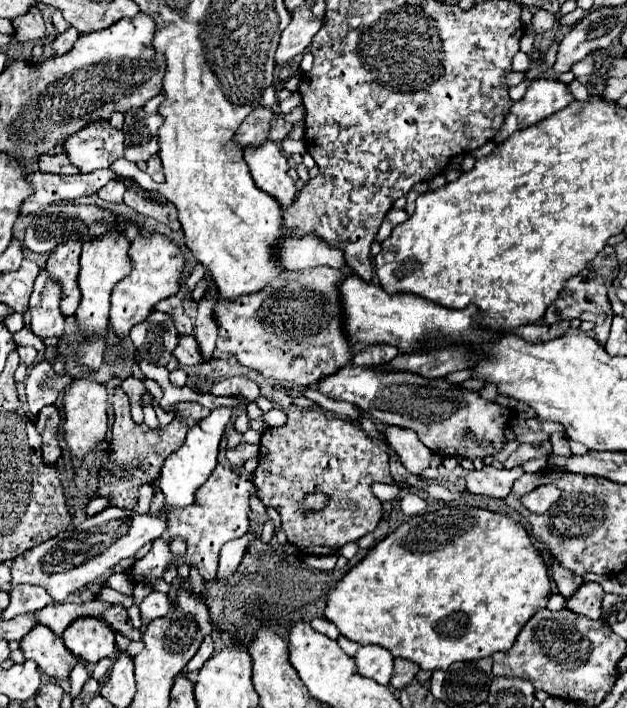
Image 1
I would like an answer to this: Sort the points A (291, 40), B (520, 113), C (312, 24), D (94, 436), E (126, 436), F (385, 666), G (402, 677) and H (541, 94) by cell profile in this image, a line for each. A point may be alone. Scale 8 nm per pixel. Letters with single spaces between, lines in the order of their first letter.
A C
B H
D
E
F
G

